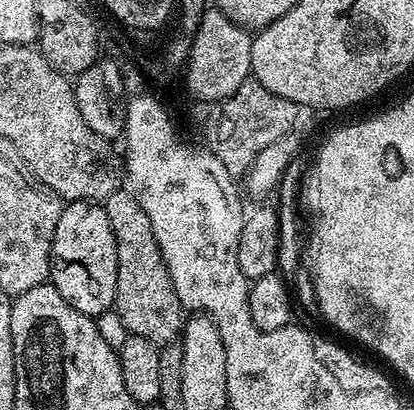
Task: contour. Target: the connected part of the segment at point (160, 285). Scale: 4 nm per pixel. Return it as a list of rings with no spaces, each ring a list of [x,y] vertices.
[[[127,189],[111,193],[102,206],[106,209],[106,217],[110,217],[110,229],[114,229],[114,241],[118,245],[118,285],[114,310],[118,317],[122,317],[122,325],[126,325],[129,335],[146,337],[146,341],[157,345],[173,342],[181,334],[186,315],[178,301],[178,293],[174,293],[174,281],[170,281],[166,261],[158,249],[158,241],[154,241],[154,228],[150,225],[150,217],[146,217],[142,205],[138,205],[132,192]]]

